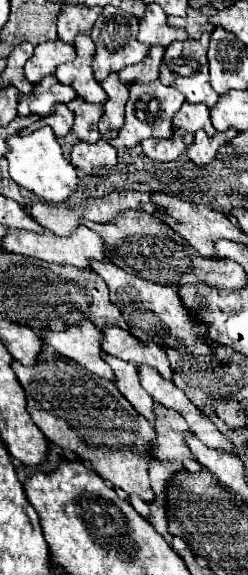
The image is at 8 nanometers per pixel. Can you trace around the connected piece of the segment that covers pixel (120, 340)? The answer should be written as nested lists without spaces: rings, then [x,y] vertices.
[[[107,325],[103,329],[105,341],[103,349],[107,355],[119,357],[123,361],[135,363],[135,365],[151,365],[155,367],[163,379],[173,381],[173,369],[169,365],[169,359],[165,351],[153,343],[141,343],[137,337],[133,337],[129,331],[123,331],[117,325]]]

